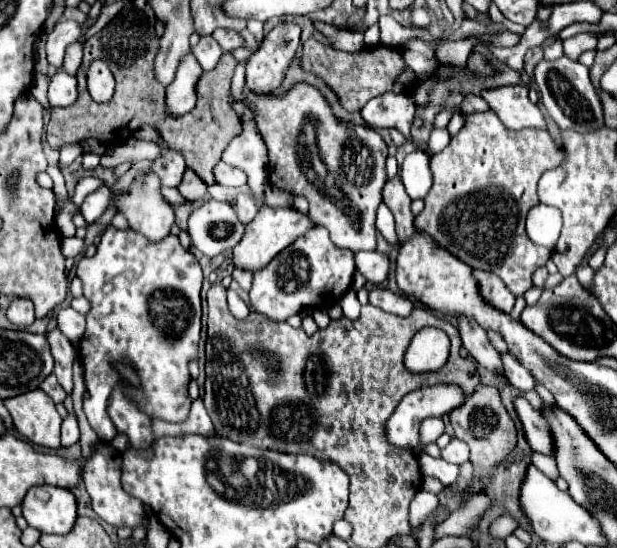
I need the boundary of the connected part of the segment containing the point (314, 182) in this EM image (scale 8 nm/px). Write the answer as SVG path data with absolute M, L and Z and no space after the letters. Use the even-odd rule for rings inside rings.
M296 84L292 90L288 90L284 96L254 96L252 92L248 92L248 100L254 102L254 106L258 108L258 114L256 114L256 122L258 122L258 128L264 136L264 142L268 146L268 158L270 158L270 164L268 164L268 176L270 176L270 184L290 192L292 196L304 196L308 202L310 202L310 218L314 218L318 226L324 226L328 232L330 232L330 240L338 246L338 248L346 248L346 250L352 250L352 252L358 252L358 250L374 250L376 248L376 226L374 226L374 220L376 220L376 208L380 206L382 202L382 188L386 184L386 156L388 156L388 148L386 148L386 142L382 140L382 136L378 132L370 132L370 128L366 126L354 126L354 124L348 124L348 122L340 122L332 116L330 112L330 106L328 102L324 100L324 96L314 88L314 86L308 86L308 84Z

